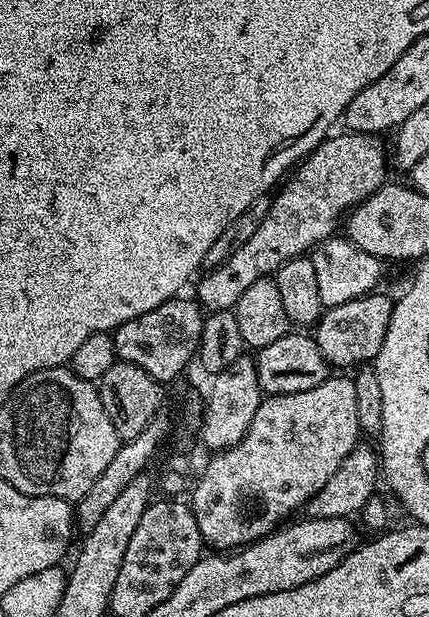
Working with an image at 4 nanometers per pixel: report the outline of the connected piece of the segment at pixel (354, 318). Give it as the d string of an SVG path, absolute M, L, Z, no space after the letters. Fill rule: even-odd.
M373 292L346 300L346 304L329 306L321 313L319 322L314 326L314 337L329 367L360 368L376 359L382 348L382 340L386 340L386 328L390 328L394 305L393 299L380 293Z

